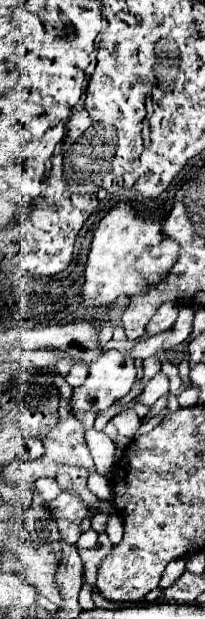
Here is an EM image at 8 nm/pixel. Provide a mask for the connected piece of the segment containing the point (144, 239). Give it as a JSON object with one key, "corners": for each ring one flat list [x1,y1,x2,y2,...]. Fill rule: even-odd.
{"corners":[[118,204,100,220,98,228,94,230,84,270,82,306,110,306,120,296,148,292,170,272,176,262,178,248,180,246,174,240,162,234,162,224,158,220,142,220,130,206]]}

